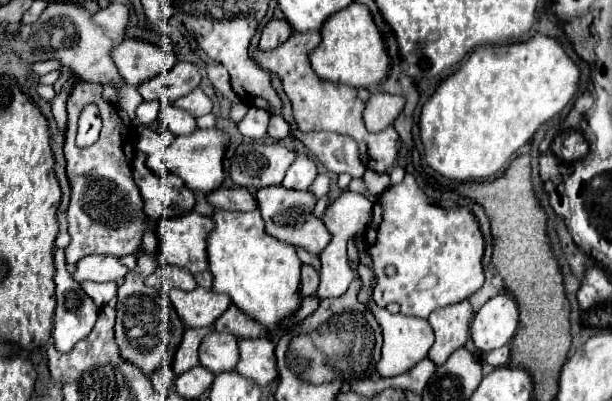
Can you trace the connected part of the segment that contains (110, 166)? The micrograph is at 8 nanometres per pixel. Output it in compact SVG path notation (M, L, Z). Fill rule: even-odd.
M75 80L69 98L67 98L67 138L65 138L65 160L67 160L67 178L71 182L71 202L69 202L69 210L67 210L67 218L69 218L69 236L71 236L71 244L67 246L67 264L77 264L83 256L87 254L111 254L111 256L127 256L127 254L135 254L137 248L141 246L141 236L149 226L155 226L155 222L147 222L145 212L143 212L143 198L139 196L139 188L133 182L133 172L131 172L131 162L135 156L135 142L137 142L137 132L131 126L125 126L125 122L119 116L119 110L105 102L101 98L103 86L101 84L91 84L91 82L83 82L83 80ZM87 104L95 104L101 112L103 118L103 128L99 134L99 140L91 146L79 148L75 144L75 136L77 136L77 120L81 110Z

